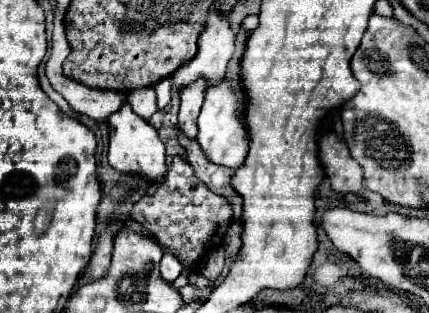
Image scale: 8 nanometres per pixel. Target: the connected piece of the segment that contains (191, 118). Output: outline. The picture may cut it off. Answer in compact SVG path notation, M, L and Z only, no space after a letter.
M196 79L192 85L180 91L180 113L178 113L178 125L182 131L194 139L198 133L198 115L204 103L204 91L206 91L206 79Z

